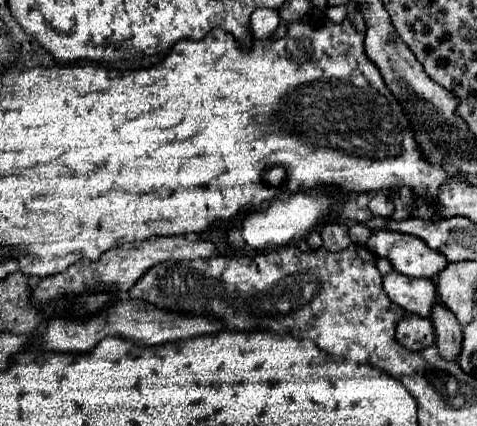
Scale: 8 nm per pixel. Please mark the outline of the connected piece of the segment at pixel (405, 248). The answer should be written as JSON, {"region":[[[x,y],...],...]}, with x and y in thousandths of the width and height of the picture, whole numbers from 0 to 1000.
{"region":[[[795,540],[782,545],[769,582],[790,601],[816,606],[824,629],[857,653],[916,653],[920,634],[933,634],[937,624],[937,606],[929,606],[929,596],[904,587],[862,549]]]}

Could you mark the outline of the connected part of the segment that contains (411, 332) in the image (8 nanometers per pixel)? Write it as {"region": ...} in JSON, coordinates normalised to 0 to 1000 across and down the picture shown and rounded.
{"region":[[[849,742],[832,765],[832,793],[849,817],[878,826],[912,808],[912,770],[904,770],[899,746]]]}

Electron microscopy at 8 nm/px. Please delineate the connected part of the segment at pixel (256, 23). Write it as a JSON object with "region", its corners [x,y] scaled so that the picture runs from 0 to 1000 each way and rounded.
{"region":[[[547,19],[547,23],[535,23],[526,33],[526,75],[543,94],[568,89],[581,61],[585,61],[585,33],[581,33],[581,23]]]}

